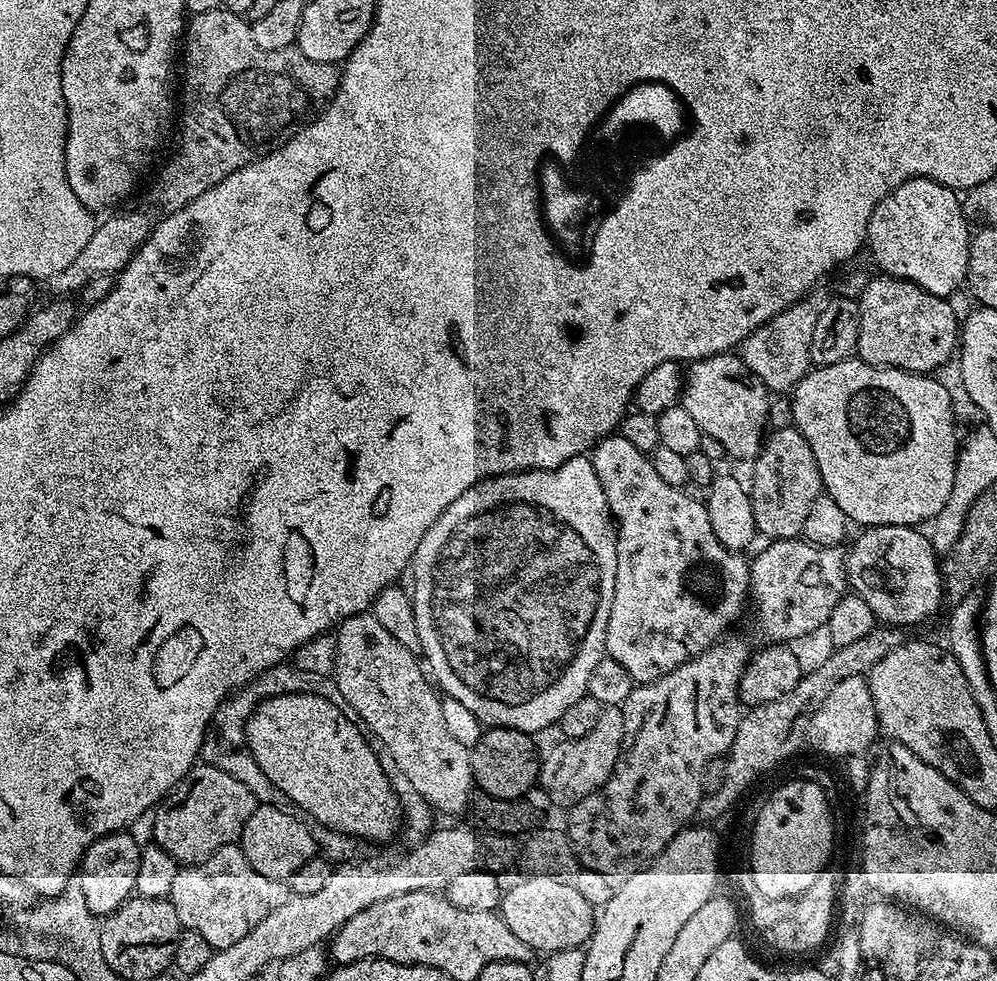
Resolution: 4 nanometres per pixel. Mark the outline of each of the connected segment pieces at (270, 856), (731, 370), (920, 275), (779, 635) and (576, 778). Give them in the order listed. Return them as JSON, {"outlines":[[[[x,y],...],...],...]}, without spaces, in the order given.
{"outlines":[[[[258,806],[254,814],[250,814],[250,822],[246,822],[242,830],[238,847],[246,854],[246,862],[250,862],[258,874],[266,874],[266,878],[271,880],[287,882],[294,870],[302,866],[302,862],[310,862],[310,858],[317,855],[313,829],[308,829],[303,824],[305,821],[299,815],[296,816],[291,816],[283,807],[267,806]]],[[[721,354],[691,361],[682,380],[682,403],[698,422],[701,433],[722,442],[729,457],[752,462],[759,456],[768,428],[770,393],[739,355]]],[[[919,176],[895,188],[878,202],[878,206],[874,206],[868,223],[866,248],[872,251],[881,273],[909,280],[930,294],[948,298],[959,284],[961,287],[965,283],[968,275],[968,228],[970,221],[964,215],[961,197],[953,189]]],[[[797,538],[795,540],[773,540],[763,545],[765,548],[757,554],[756,557],[751,557],[748,566],[748,587],[750,589],[750,604],[751,607],[756,607],[756,612],[760,615],[760,620],[764,623],[764,632],[769,637],[767,638],[772,642],[796,642],[792,640],[800,640],[803,636],[808,636],[811,632],[816,632],[825,627],[830,618],[830,610],[834,610],[834,606],[838,606],[838,602],[849,591],[848,587],[848,570],[846,567],[846,556],[840,548],[819,548],[813,544],[808,543],[803,538]]],[[[605,708],[603,714],[598,718],[594,730],[590,730],[590,734],[586,734],[577,740],[561,739],[560,744],[556,744],[548,753],[543,753],[540,761],[540,775],[538,777],[539,787],[544,787],[544,792],[556,804],[565,804],[571,806],[579,802],[582,798],[586,798],[586,794],[590,794],[594,790],[601,788],[603,784],[610,778],[612,771],[616,769],[616,763],[620,757],[620,747],[622,746],[622,738],[624,737],[624,709]]]]}

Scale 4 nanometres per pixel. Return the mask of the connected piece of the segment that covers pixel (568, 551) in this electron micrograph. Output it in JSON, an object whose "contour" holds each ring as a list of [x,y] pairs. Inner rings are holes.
{"contour":[[[587,455],[576,456],[557,468],[509,472],[506,476],[494,476],[475,484],[466,494],[454,498],[450,506],[426,530],[418,550],[412,555],[410,573],[410,595],[414,606],[414,618],[418,622],[418,638],[423,659],[428,659],[427,667],[432,667],[431,675],[441,689],[445,688],[466,711],[477,716],[484,726],[497,728],[517,728],[520,732],[537,734],[543,728],[555,725],[586,695],[590,673],[598,666],[601,656],[605,655],[604,639],[606,622],[610,618],[610,602],[614,602],[614,574],[616,573],[616,525],[612,511],[602,494],[602,482],[594,474],[594,466]]]}

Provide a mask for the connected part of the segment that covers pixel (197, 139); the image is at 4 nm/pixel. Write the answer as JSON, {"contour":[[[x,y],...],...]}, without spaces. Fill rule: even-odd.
{"contour":[[[221,6],[214,10],[206,10],[205,12],[195,13],[187,21],[186,31],[182,36],[182,56],[184,52],[184,105],[178,108],[178,124],[180,120],[180,149],[172,156],[172,161],[161,170],[156,176],[156,181],[152,184],[152,200],[158,207],[164,208],[165,213],[176,212],[179,208],[186,207],[190,202],[194,202],[194,198],[198,198],[198,194],[206,194],[206,190],[210,190],[210,186],[214,186],[218,182],[222,182],[222,178],[226,178],[230,174],[234,174],[234,170],[238,170],[242,166],[246,166],[250,162],[259,160],[261,156],[270,155],[275,148],[280,147],[284,143],[286,137],[297,126],[303,125],[309,119],[312,104],[316,110],[322,110],[336,96],[336,87],[340,84],[341,69],[335,64],[327,64],[326,62],[310,62],[310,58],[306,58],[306,54],[302,54],[300,49],[293,46],[291,48],[283,48],[282,50],[262,50],[262,46],[258,46],[258,42],[254,42],[254,34],[252,33],[252,25],[241,13],[229,12],[227,8]]]}

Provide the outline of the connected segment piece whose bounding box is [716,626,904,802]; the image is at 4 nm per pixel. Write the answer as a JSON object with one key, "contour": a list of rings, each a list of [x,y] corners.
{"contour":[[[878,626],[866,634],[860,641],[852,645],[835,648],[812,672],[801,675],[798,685],[774,702],[762,703],[758,707],[747,709],[739,722],[738,734],[726,756],[725,764],[728,775],[716,792],[724,792],[724,788],[732,788],[736,784],[736,801],[741,801],[748,788],[766,772],[774,769],[796,753],[807,737],[809,717],[816,712],[832,687],[845,678],[867,675],[867,672],[878,662],[890,654],[904,641],[901,629],[894,626]]]}

